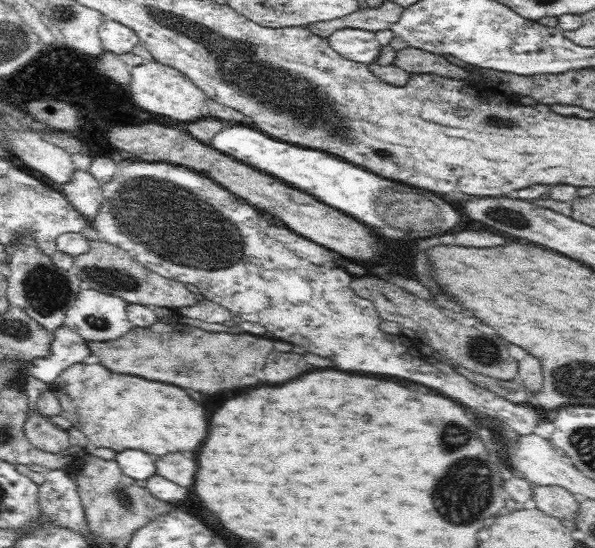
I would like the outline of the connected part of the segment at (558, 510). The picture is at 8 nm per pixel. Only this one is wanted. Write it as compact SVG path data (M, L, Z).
M533 484L536 508L555 518L573 520L578 512L578 497L562 486L537 486Z

